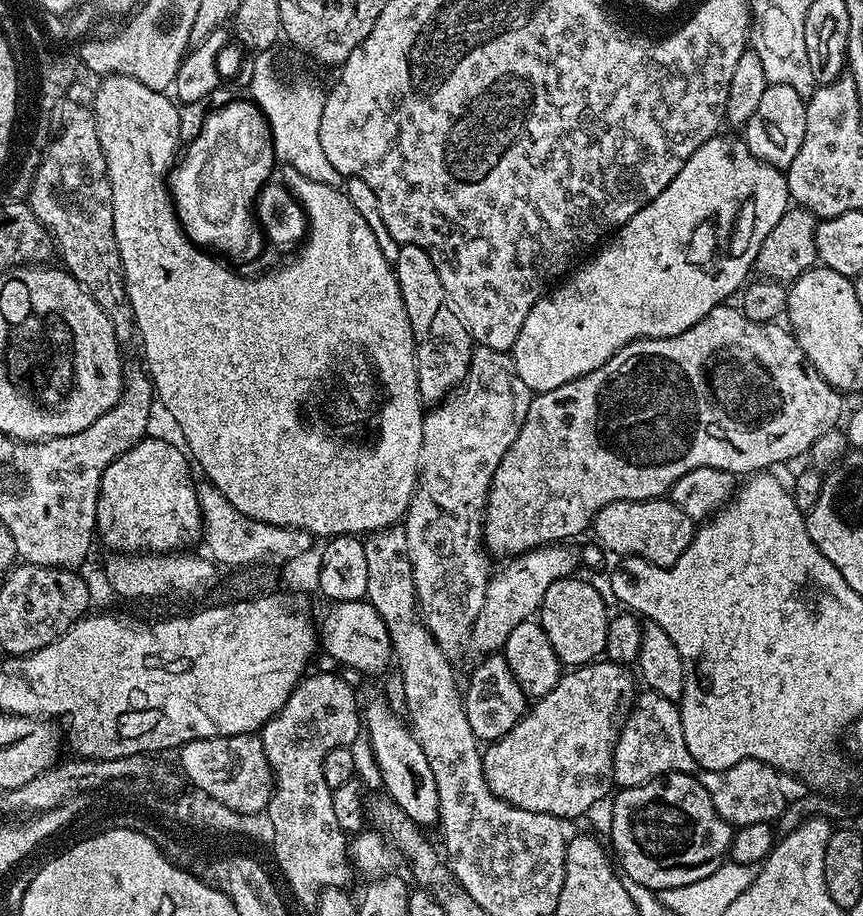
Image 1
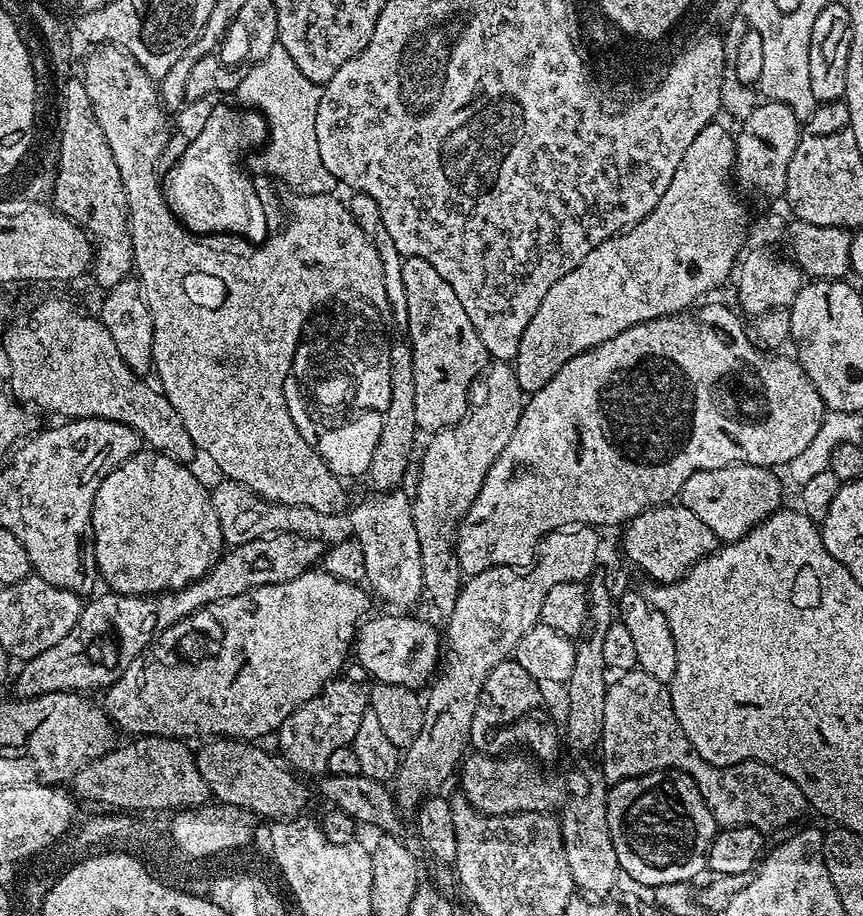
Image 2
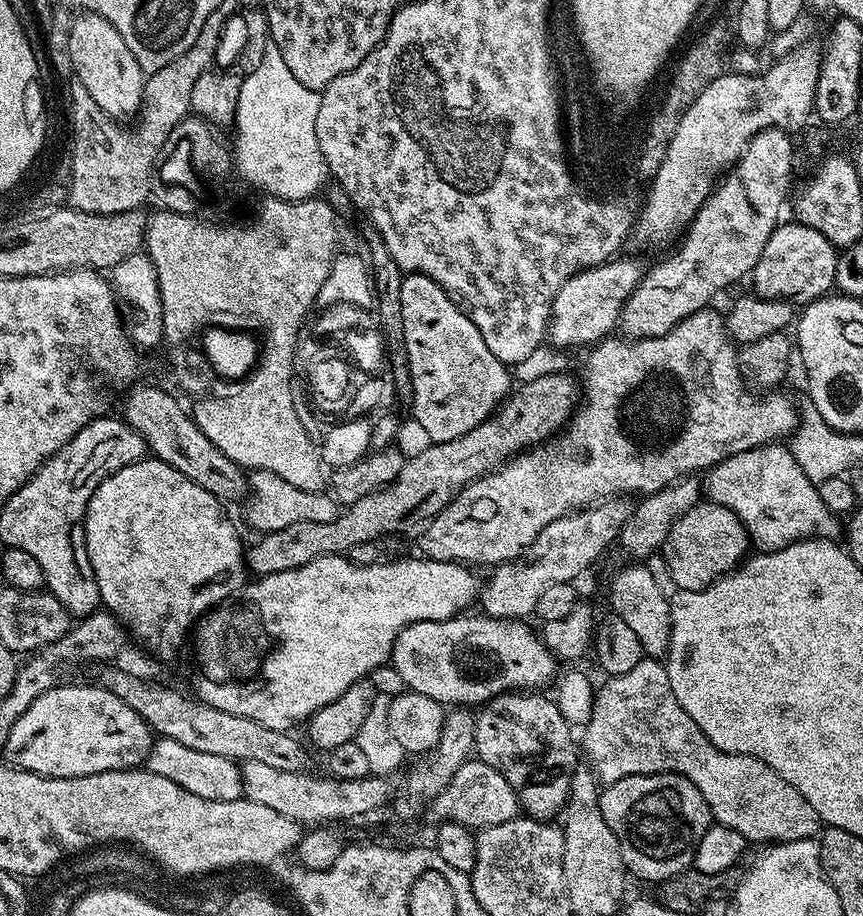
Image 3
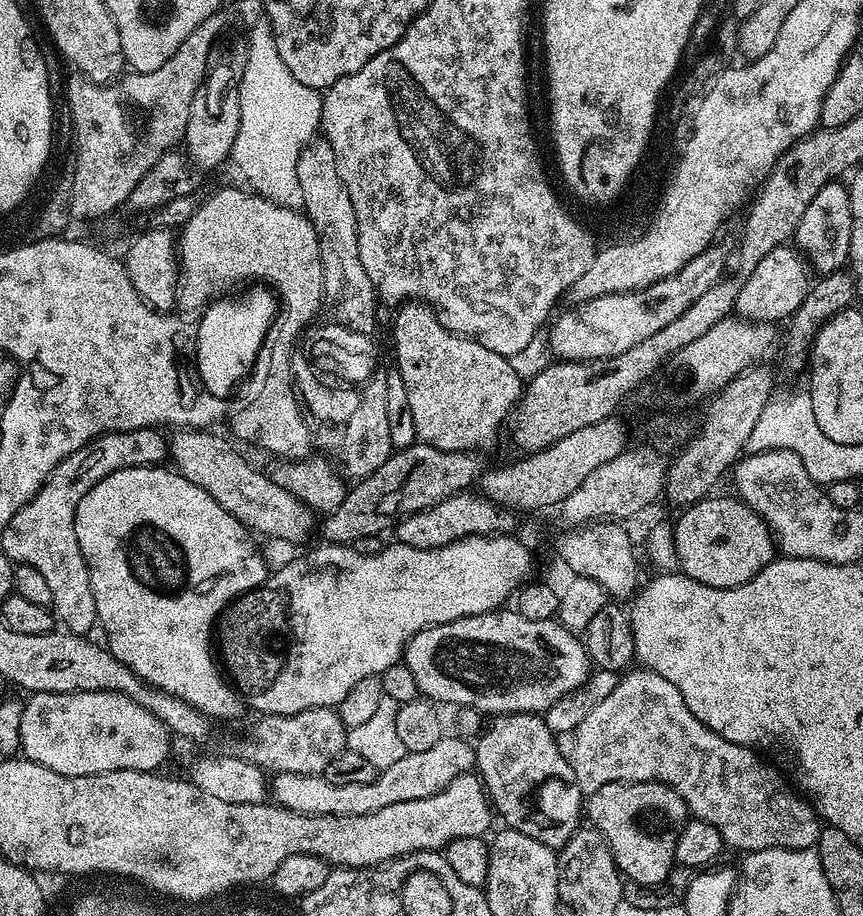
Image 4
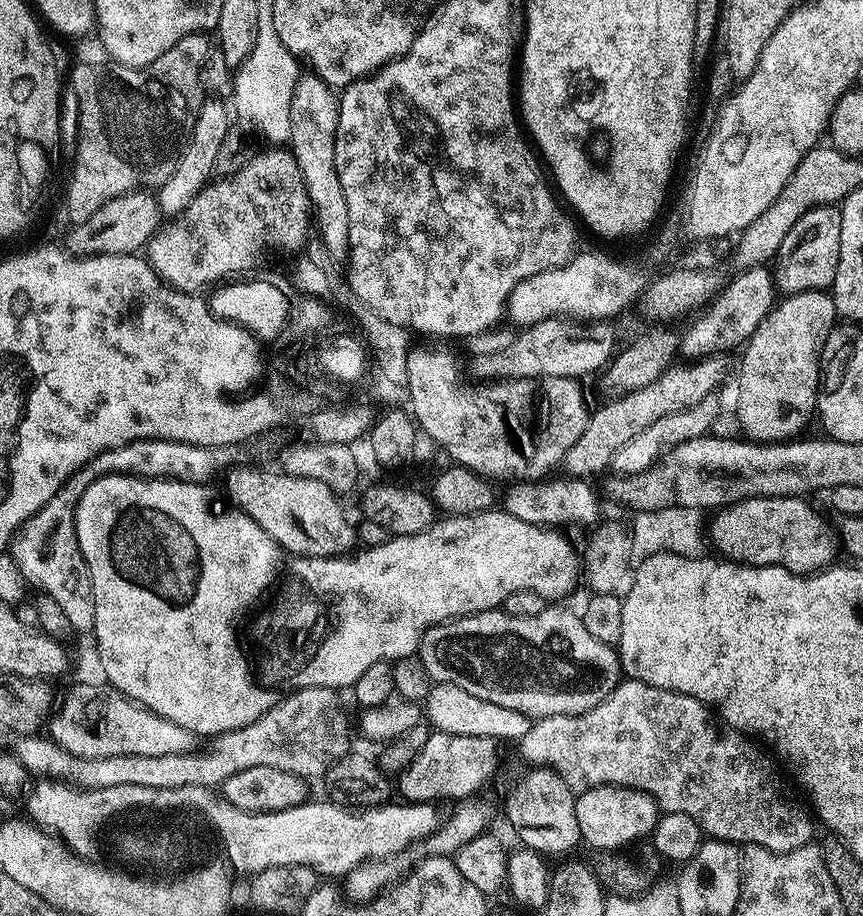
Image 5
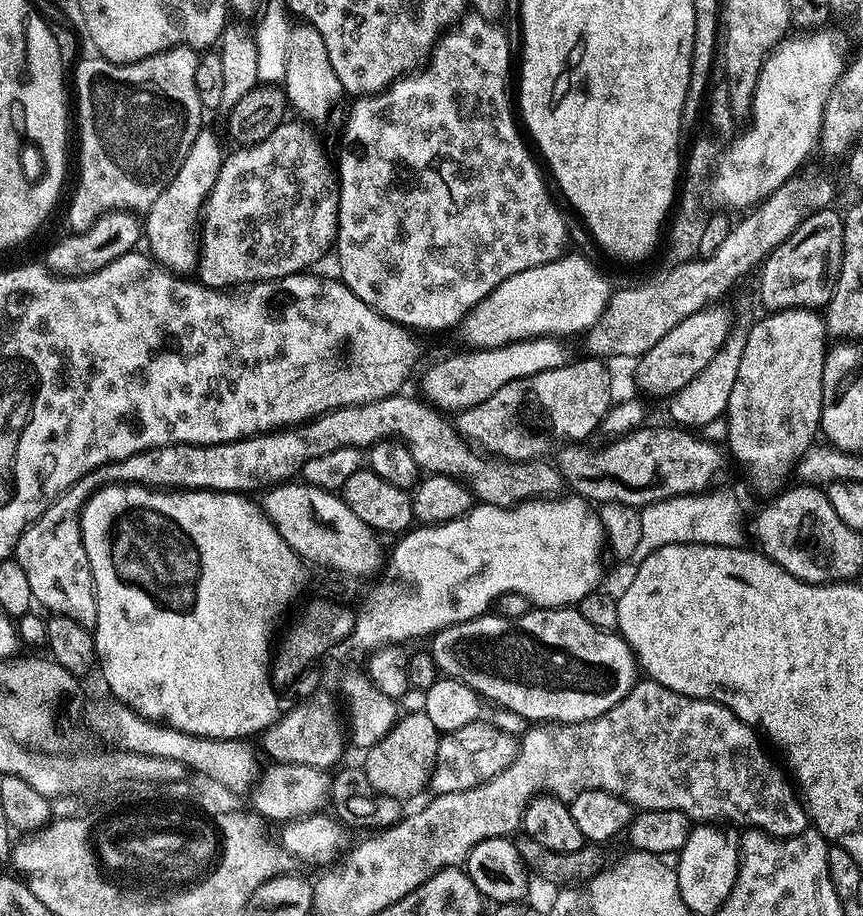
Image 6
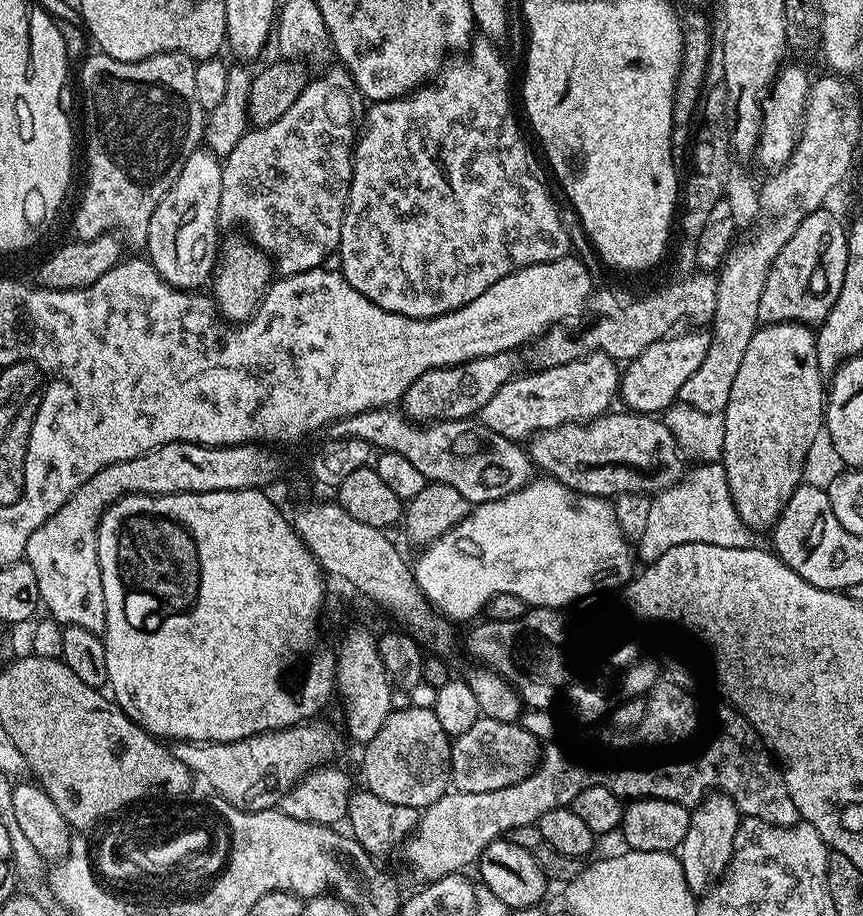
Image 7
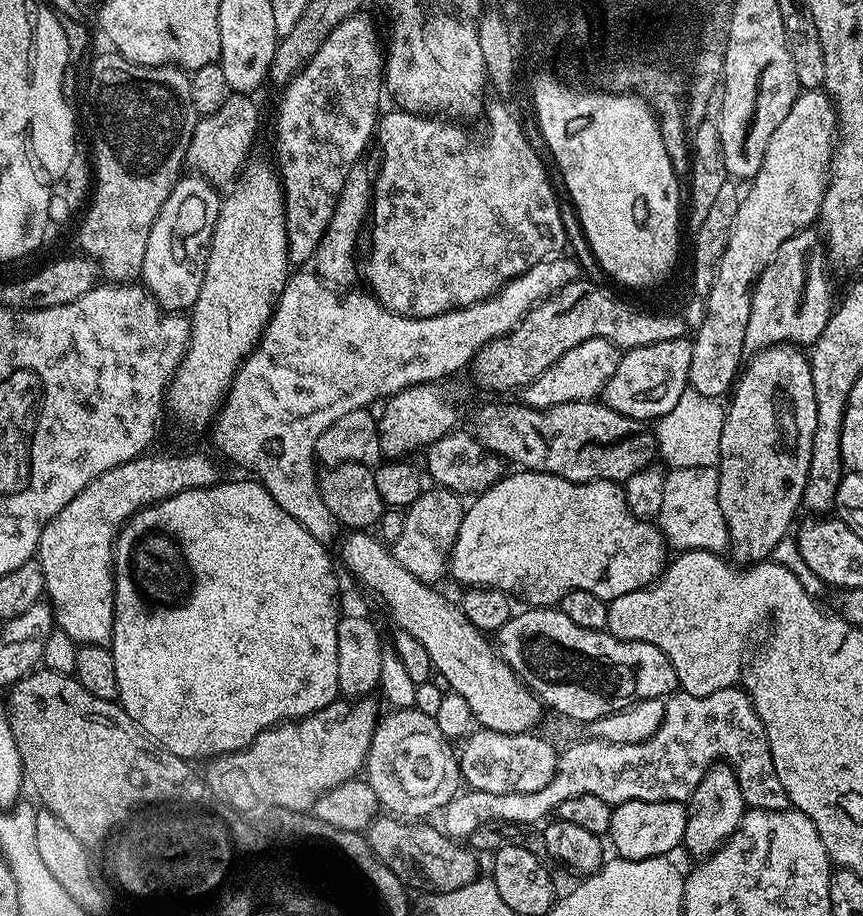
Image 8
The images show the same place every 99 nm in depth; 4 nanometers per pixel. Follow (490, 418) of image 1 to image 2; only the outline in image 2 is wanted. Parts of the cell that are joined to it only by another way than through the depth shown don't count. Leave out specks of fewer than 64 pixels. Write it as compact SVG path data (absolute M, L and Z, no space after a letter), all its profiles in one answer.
M496 362L487 369L488 389L484 401L473 407L463 420L452 428L431 433L424 457L420 460L420 477L416 480L416 496L411 497L414 530L418 534L418 546L422 550L422 578L424 592L436 608L450 610L462 587L460 560L456 557L456 532L460 528L466 510L478 498L482 482L494 458L506 450L506 442L514 438L518 418L526 403L526 394L518 386L515 367L508 362Z

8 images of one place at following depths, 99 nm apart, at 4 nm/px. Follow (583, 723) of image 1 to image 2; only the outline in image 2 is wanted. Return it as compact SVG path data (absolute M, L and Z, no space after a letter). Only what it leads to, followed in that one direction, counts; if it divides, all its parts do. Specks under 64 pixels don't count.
M472 754L463 761L458 772L459 791L472 803L475 811L484 816L513 816L515 812L551 813L552 807L565 799L566 792L561 781L559 784L543 776L531 759L523 760L520 756L504 759L500 756Z

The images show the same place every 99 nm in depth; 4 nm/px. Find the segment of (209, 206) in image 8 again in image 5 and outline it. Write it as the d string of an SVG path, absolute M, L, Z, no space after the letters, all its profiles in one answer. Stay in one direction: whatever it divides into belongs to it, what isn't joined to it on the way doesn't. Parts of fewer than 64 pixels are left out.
M208 98L200 105L194 122L194 130L188 135L188 144L184 148L184 153L180 155L174 174L170 174L170 178L166 178L163 184L159 185L158 199L161 213L181 212L203 188L209 185L213 179L214 158L217 157L223 138L230 132L228 116L230 120L230 108L223 99Z

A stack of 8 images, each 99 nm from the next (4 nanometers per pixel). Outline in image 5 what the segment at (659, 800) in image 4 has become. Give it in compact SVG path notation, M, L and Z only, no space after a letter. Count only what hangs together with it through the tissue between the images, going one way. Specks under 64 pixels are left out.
M599 784L597 788L588 788L576 797L578 830L580 839L586 845L600 852L624 850L627 844L647 841L656 829L662 815L662 809L656 799L637 788L623 788L617 784Z

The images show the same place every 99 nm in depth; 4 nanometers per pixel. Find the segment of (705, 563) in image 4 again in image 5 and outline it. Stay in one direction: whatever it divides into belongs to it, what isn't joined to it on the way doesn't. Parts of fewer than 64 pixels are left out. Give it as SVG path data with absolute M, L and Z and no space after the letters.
M759 496L719 509L713 515L716 517L713 518L712 525L706 528L707 539L709 536L713 546L721 552L719 555L734 565L750 568L778 566L797 574L815 574L833 563L832 555L836 548L838 552L838 546L828 536L823 524L816 517L815 510L808 508L803 500L797 496Z

